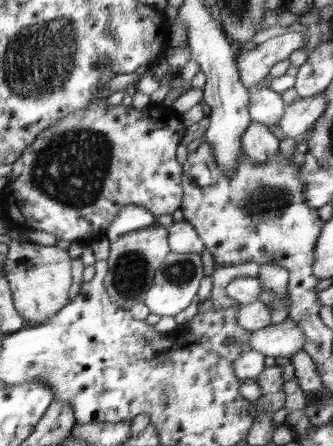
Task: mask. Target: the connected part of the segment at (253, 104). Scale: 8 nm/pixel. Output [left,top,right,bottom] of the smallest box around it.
[249,87,287,126]

